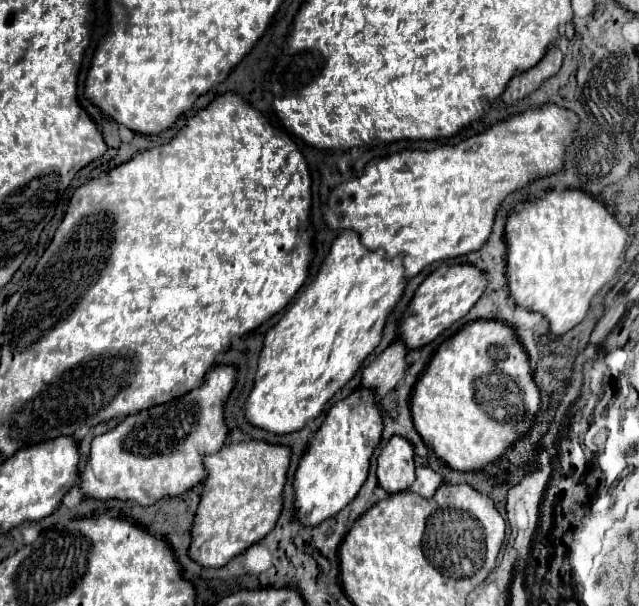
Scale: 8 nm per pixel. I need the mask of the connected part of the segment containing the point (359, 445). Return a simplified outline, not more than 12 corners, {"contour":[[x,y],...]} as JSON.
{"contour":[[370,390],[328,410],[294,474],[316,526],[358,494],[380,442]]}

